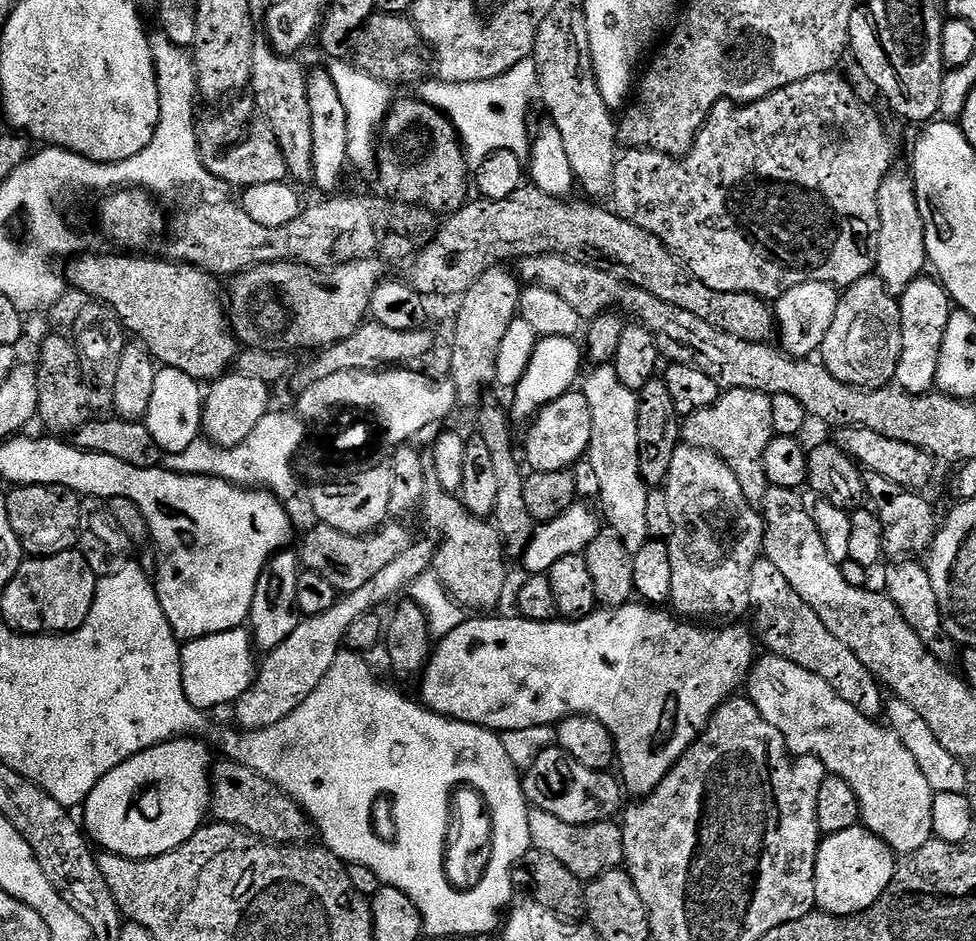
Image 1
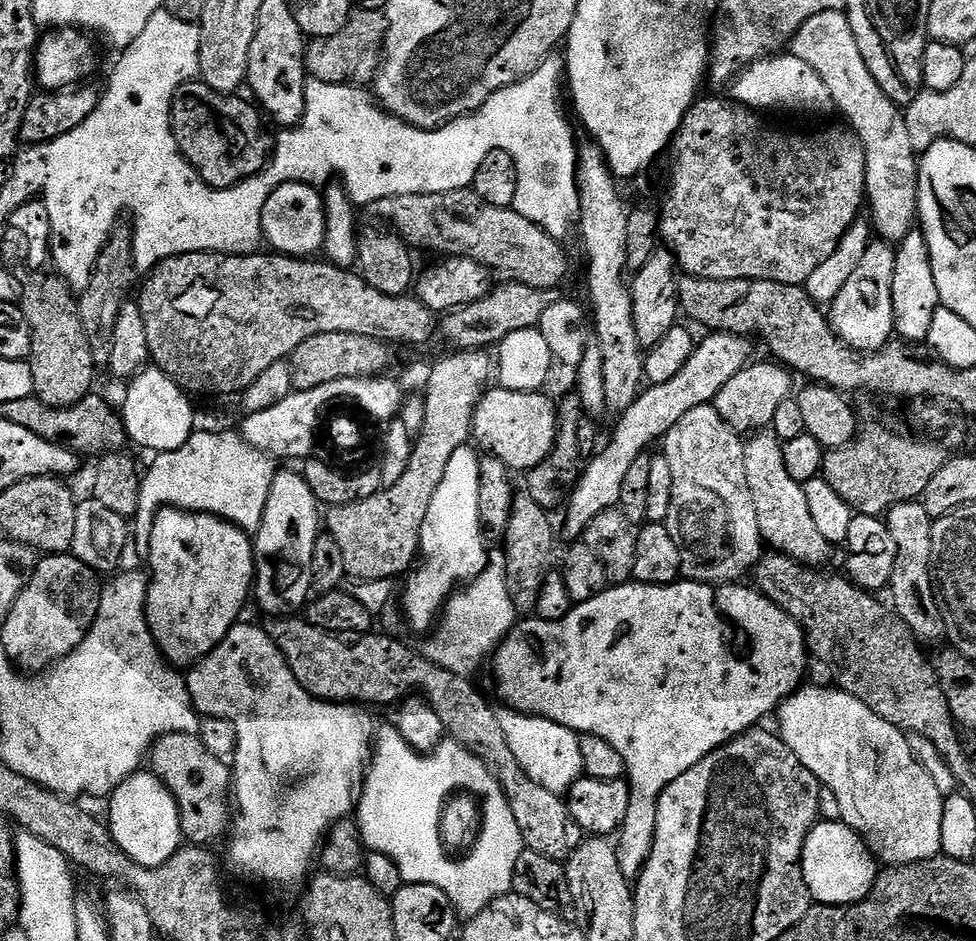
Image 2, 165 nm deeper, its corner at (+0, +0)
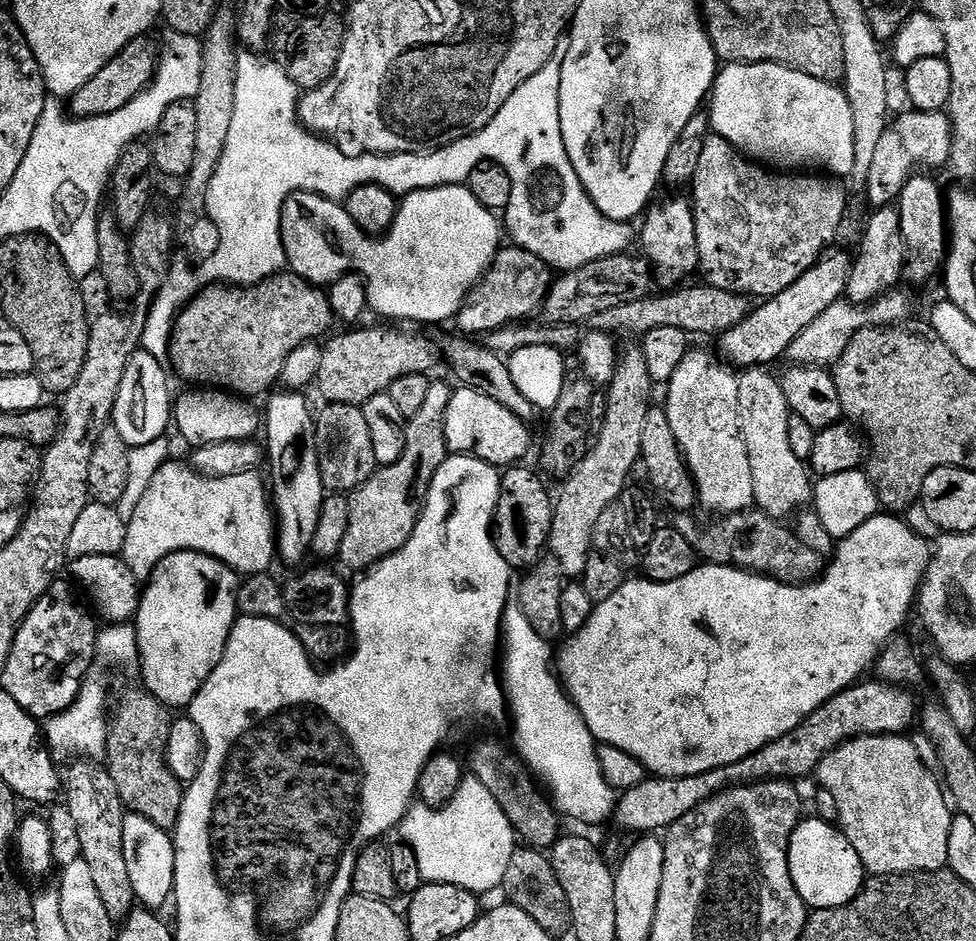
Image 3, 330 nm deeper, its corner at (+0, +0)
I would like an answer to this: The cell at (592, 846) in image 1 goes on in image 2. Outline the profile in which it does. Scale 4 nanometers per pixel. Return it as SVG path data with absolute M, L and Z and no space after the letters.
M268 618L265 621L262 624L265 634L272 639L274 646L278 646L278 650L290 666L296 681L315 700L334 704L355 702L360 706L392 703L395 705L396 696L404 698L412 693L422 694L423 699L427 700L429 706L434 710L434 714L438 714L438 718L442 718L445 733L457 744L461 744L467 752L474 754L479 760L483 760L485 766L496 777L496 781L500 783L500 788L504 791L506 802L510 806L510 814L514 814L514 822L518 822L518 830L522 834L527 851L546 854L546 858L564 862L578 845L584 843L586 834L574 822L567 803L559 795L544 789L538 782L534 782L533 778L528 777L520 768L517 758L507 745L502 727L499 726L497 709L488 705L487 698L471 684L473 681L469 677L443 669L442 666L429 660L426 655L419 651L416 653L414 649L407 648L402 641L395 640L396 636L392 634L381 634L379 631L373 630L357 637L337 636L334 632L327 632L308 623L304 618Z

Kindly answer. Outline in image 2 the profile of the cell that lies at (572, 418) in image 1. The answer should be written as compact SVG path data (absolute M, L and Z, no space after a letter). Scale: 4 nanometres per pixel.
M508 386L489 387L478 402L472 419L475 443L489 456L498 458L509 470L538 467L550 454L556 441L558 408L544 397L543 391L522 392Z

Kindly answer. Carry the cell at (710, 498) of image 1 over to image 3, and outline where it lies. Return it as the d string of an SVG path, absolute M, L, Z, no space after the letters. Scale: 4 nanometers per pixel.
M690 350L682 358L682 366L674 370L674 378L666 385L666 411L670 430L674 430L674 438L696 483L699 507L704 507L708 514L729 516L732 512L749 511L755 505L754 474L750 474L750 454L746 454L746 442L740 432L740 377L727 363L713 356Z

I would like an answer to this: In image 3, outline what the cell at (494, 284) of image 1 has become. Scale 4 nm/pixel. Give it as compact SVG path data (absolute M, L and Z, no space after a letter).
M433 382L422 402L422 410L418 410L418 414L414 414L407 421L402 454L392 464L377 467L376 473L361 488L348 496L350 526L346 526L346 538L342 538L339 563L344 563L348 568L360 568L359 570L374 568L387 556L392 556L398 550L402 550L402 546L406 546L406 542L414 534L416 524L420 521L420 511L424 508L430 482L434 474L438 474L438 466L442 466L442 462L450 455L444 429L444 415L446 406L450 406L453 391L453 385Z

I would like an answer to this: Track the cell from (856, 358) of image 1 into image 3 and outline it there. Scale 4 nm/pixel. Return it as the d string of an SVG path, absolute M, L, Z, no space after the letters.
M896 206L877 208L864 224L864 237L860 240L860 253L855 253L852 270L848 273L847 299L853 304L870 304L873 300L893 291L904 275L906 249L902 238L902 218Z

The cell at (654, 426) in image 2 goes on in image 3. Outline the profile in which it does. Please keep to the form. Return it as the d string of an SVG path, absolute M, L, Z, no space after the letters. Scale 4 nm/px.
M836 251L821 256L815 268L802 274L794 286L782 290L782 294L765 299L761 308L753 307L749 316L738 322L734 330L723 332L718 338L719 355L729 365L740 370L772 366L779 356L781 359L787 353L790 342L794 342L794 338L798 338L798 334L802 334L802 330L806 330L806 326L810 326L818 314L830 310L830 306L834 306L834 302L841 300L847 293L848 273L852 270L853 257Z

